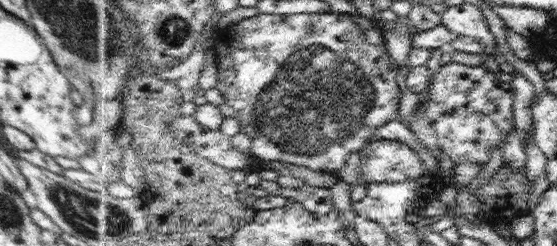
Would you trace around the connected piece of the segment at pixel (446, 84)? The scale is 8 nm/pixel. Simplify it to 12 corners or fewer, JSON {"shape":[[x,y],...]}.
{"shape":[[441,67],[409,129],[485,167],[517,127],[513,84]]}

